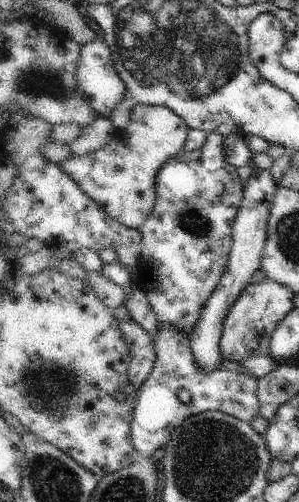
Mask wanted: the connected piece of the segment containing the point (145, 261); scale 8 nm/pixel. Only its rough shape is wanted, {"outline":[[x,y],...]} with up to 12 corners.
{"outline":[[224,135],[159,171],[138,285],[191,337],[245,194]]}

